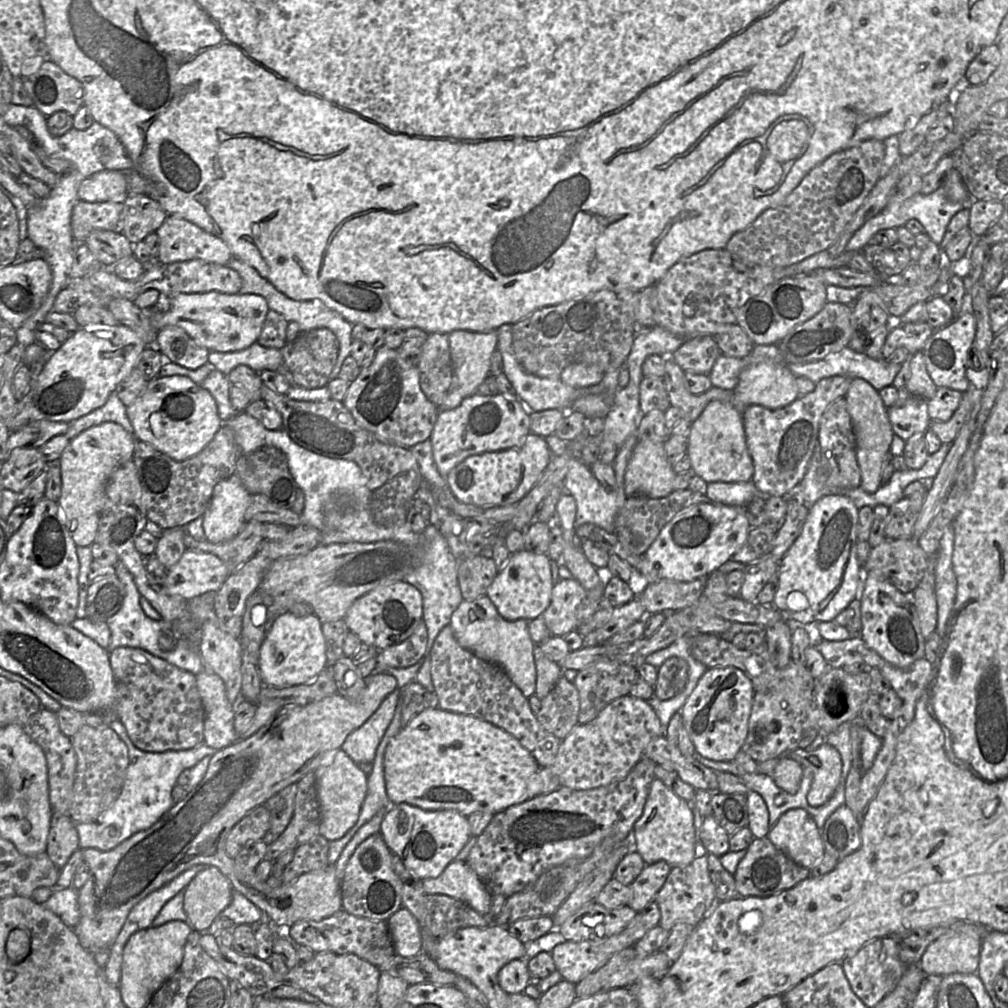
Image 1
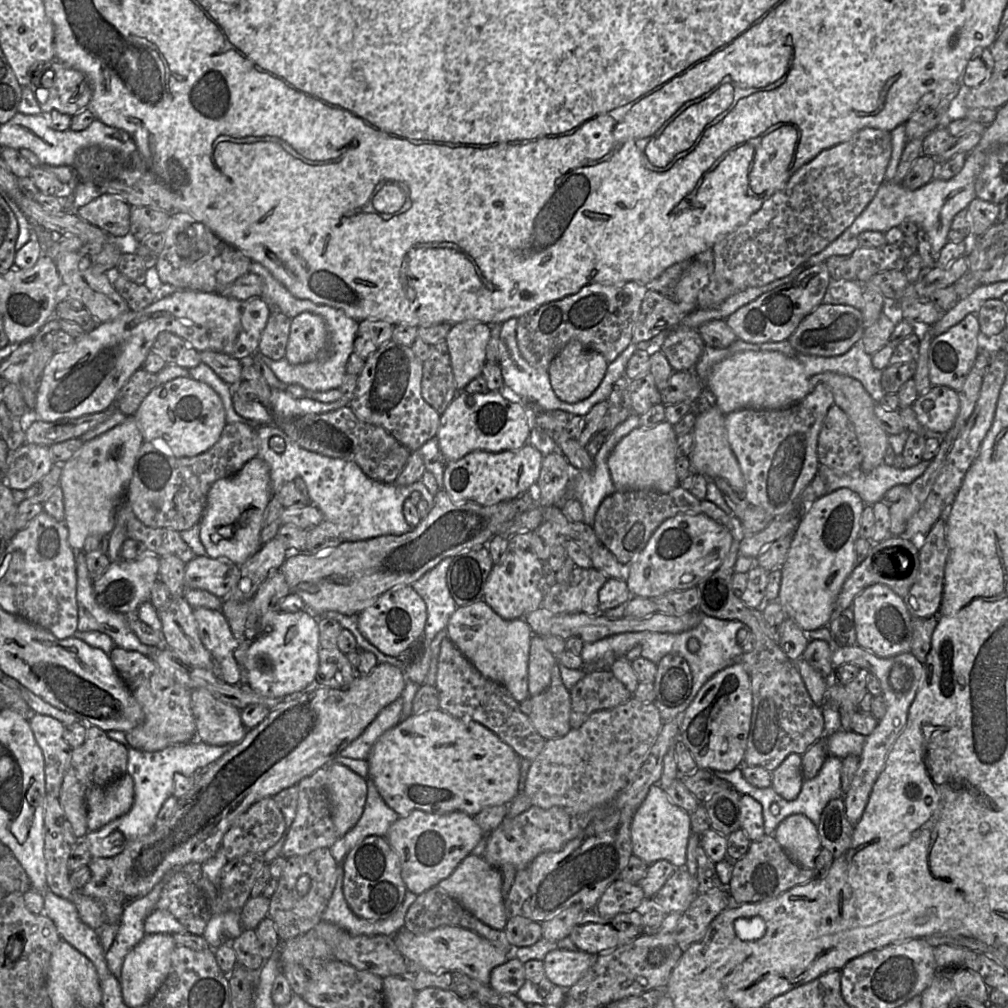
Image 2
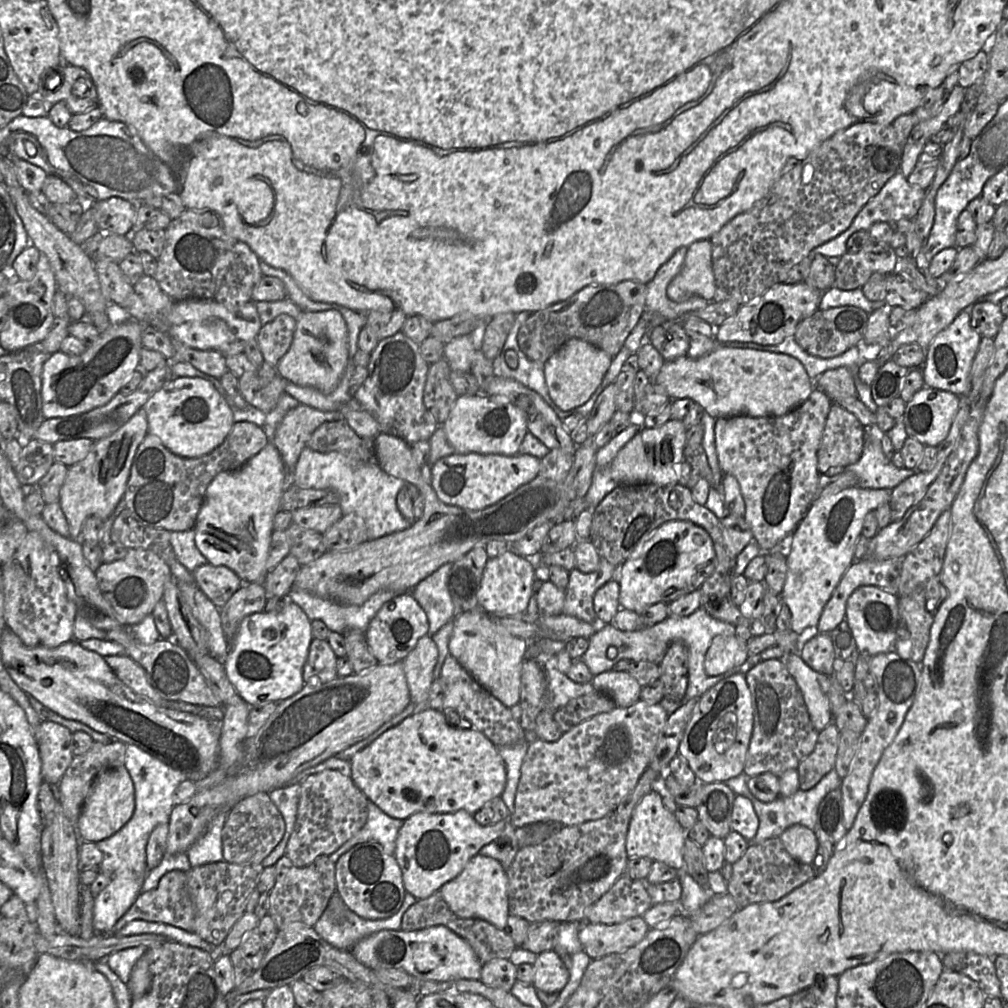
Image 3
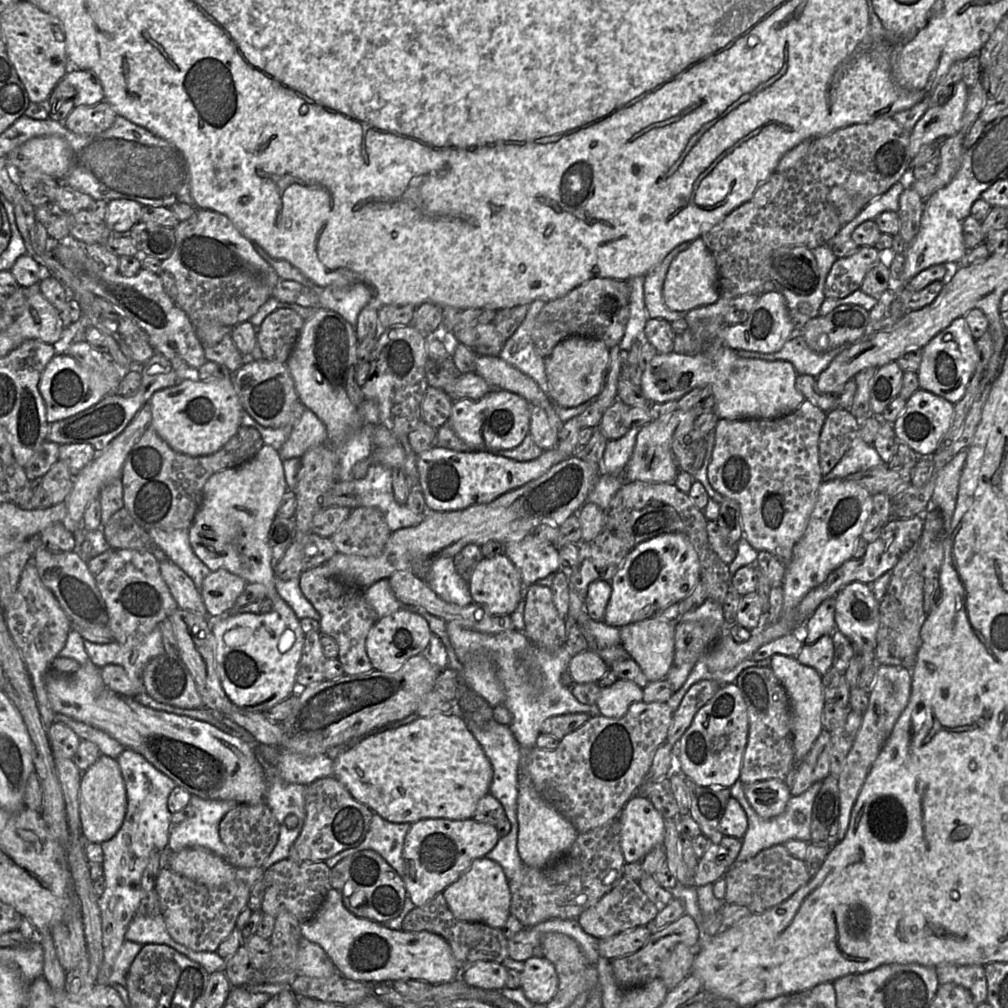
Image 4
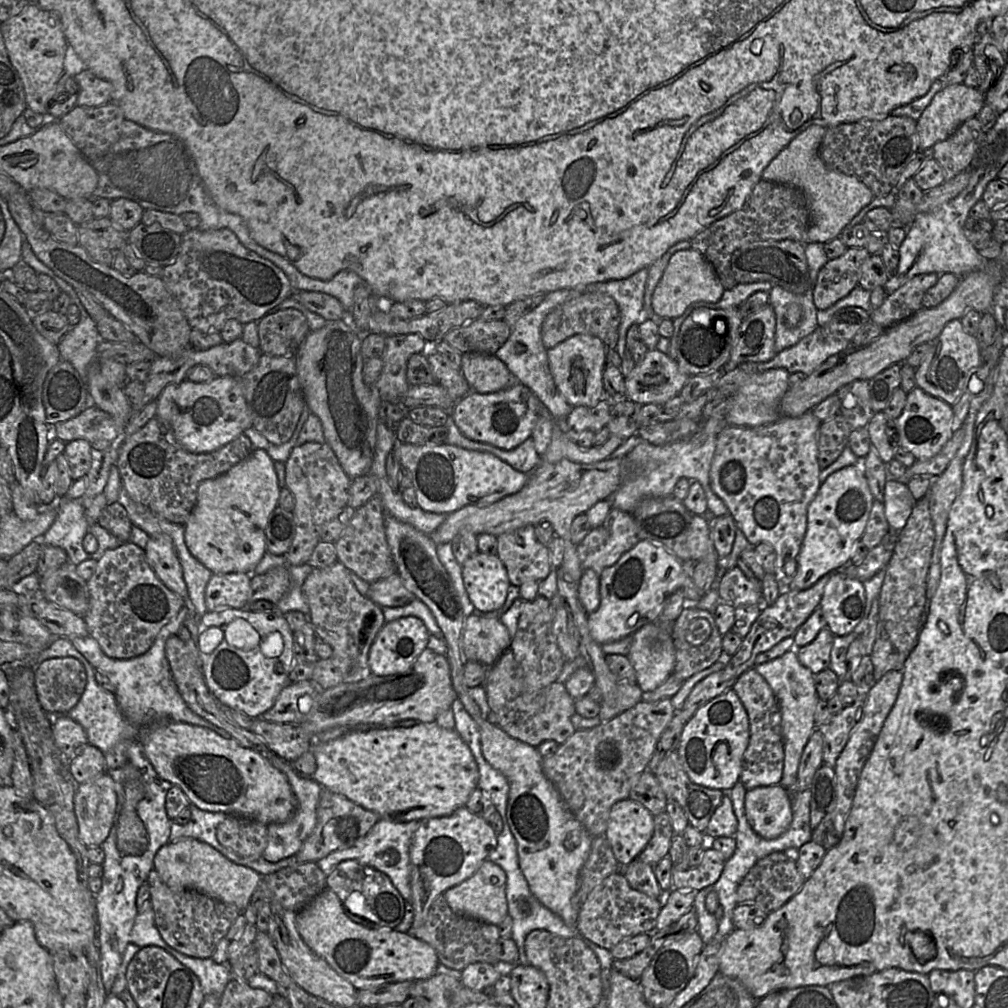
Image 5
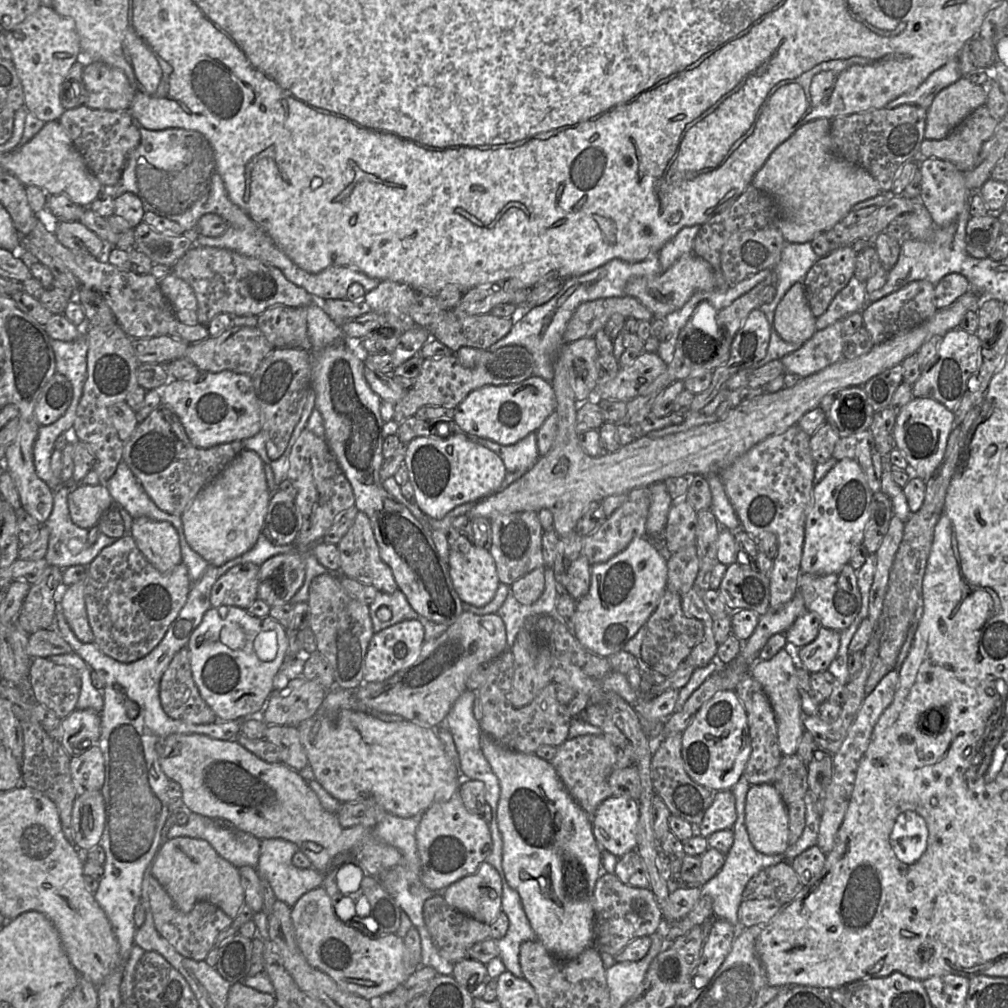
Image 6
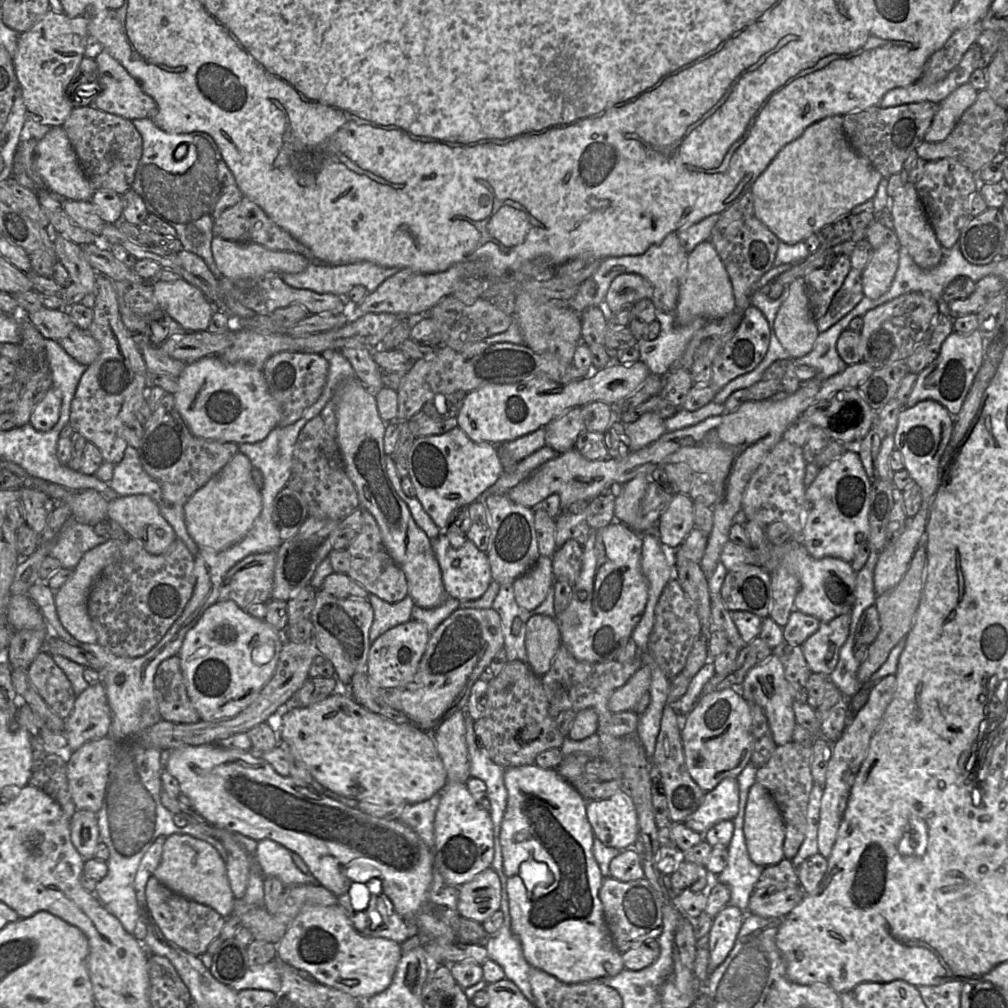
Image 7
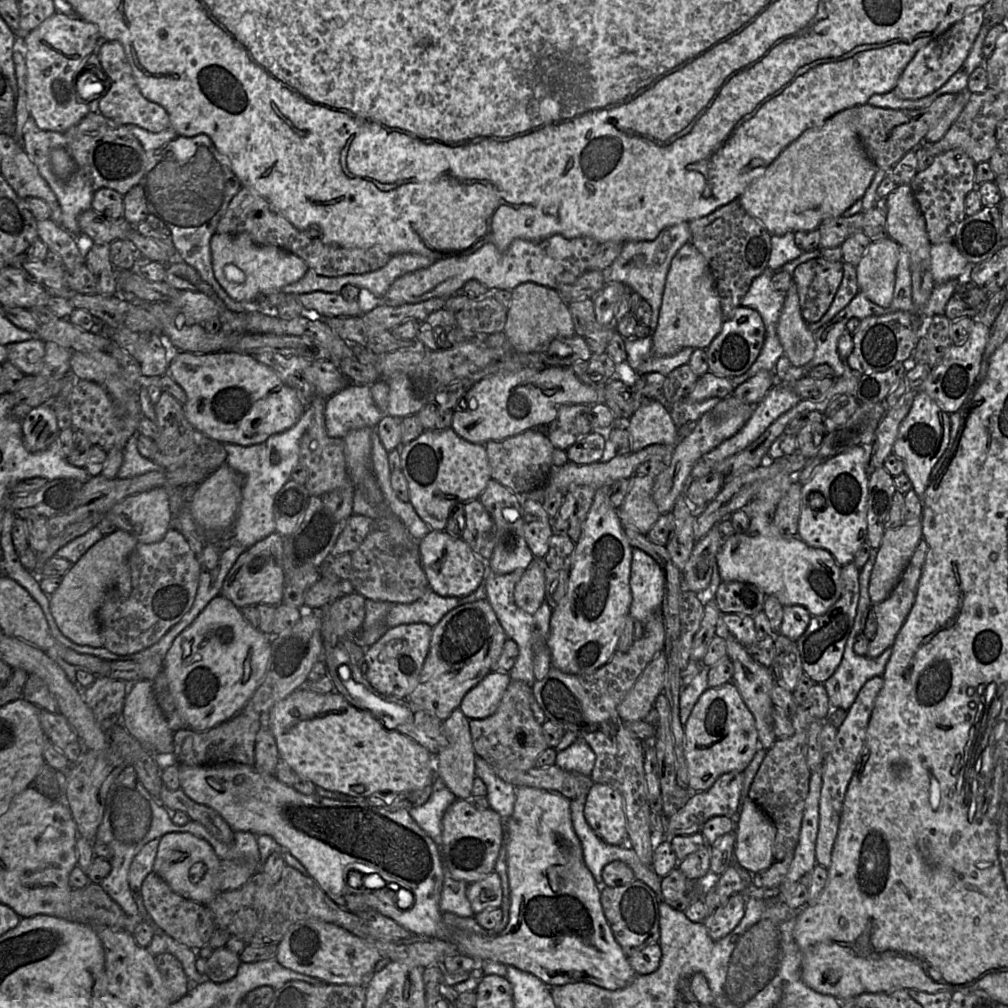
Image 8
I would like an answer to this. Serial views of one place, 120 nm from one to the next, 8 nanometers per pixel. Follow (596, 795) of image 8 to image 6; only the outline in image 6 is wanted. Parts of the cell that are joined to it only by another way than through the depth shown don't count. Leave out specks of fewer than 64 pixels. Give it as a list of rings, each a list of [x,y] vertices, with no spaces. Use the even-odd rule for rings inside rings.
[[[614,795],[604,800],[591,817],[596,841],[617,858],[636,850],[638,821],[638,802]]]

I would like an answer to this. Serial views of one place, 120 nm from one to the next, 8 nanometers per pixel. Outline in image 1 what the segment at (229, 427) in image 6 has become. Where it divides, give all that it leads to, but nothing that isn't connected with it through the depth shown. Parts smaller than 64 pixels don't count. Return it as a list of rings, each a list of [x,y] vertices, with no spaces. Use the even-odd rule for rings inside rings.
[[[185,376],[156,377],[126,409],[136,440],[147,443],[175,461],[200,453],[222,426],[212,395]]]

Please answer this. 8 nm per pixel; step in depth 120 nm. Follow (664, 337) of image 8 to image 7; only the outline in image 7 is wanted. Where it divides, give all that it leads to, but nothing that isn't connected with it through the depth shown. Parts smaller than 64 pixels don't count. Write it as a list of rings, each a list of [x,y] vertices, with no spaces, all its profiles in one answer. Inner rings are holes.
[[[710,241],[699,243],[688,254],[686,272],[681,278],[675,316],[677,324],[686,326],[696,319],[717,320],[734,310],[732,284],[721,258]]]

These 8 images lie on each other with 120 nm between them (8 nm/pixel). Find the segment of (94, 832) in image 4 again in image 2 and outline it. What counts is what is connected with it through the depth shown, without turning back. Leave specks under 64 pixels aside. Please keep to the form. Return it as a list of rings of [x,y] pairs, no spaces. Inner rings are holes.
[[[125,773],[87,796],[87,828],[96,831],[126,814],[134,803],[134,781]]]

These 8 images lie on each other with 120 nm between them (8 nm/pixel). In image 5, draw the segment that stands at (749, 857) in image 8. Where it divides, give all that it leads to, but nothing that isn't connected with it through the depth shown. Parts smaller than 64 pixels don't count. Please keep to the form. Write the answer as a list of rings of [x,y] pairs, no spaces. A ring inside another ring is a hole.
[[[781,784],[747,790],[745,811],[752,829],[764,839],[776,839],[792,821],[792,795]]]

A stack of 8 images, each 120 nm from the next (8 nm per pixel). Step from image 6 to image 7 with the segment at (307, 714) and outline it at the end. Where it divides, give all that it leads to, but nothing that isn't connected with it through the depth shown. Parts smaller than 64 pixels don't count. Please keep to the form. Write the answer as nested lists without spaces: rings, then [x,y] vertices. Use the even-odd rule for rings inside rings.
[[[308,678],[302,687],[285,704],[285,709],[304,708],[320,702],[334,693],[337,688],[337,679]]]

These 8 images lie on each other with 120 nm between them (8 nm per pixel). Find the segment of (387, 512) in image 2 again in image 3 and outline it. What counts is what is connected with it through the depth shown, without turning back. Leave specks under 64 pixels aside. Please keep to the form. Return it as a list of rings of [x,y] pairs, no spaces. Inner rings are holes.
[[[306,446],[294,467],[292,483],[305,489],[335,489],[340,496],[339,506],[343,516],[348,514],[360,516],[367,526],[368,540],[405,530],[413,523],[406,519],[397,507],[397,494],[406,482],[384,472],[378,465],[377,459],[375,462],[364,463],[341,452],[321,453]]]

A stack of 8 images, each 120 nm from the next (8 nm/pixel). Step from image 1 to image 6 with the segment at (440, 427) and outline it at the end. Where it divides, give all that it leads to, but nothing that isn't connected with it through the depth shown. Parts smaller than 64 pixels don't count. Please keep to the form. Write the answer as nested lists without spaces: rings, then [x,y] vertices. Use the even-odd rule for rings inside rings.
[[[536,376],[515,384],[485,385],[471,391],[455,408],[454,421],[467,436],[511,445],[542,425],[555,411],[556,397],[550,382]]]

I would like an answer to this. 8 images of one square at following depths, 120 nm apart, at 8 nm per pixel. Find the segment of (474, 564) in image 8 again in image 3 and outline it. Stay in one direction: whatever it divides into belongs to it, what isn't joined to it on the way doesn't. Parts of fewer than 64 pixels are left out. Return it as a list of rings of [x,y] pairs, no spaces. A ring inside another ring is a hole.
[[[509,548],[502,554],[489,558],[477,591],[479,608],[491,617],[507,617],[526,613],[535,577],[535,560],[517,554]]]

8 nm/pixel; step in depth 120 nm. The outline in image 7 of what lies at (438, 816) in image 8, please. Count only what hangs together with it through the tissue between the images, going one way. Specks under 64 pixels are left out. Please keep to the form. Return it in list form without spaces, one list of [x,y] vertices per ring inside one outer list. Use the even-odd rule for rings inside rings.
[[[441,792],[428,800],[409,805],[398,819],[410,827],[431,850],[435,845],[434,820],[440,799]]]

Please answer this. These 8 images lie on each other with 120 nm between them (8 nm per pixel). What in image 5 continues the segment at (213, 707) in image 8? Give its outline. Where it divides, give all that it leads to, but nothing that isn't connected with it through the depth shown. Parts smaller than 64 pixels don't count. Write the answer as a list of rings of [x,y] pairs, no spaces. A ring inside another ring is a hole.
[[[227,608],[206,611],[199,623],[199,634],[210,627],[221,629],[224,639],[212,653],[200,652],[200,667],[207,687],[220,703],[252,719],[261,717],[290,683],[294,651],[293,631],[288,622],[276,609],[253,612]]]

